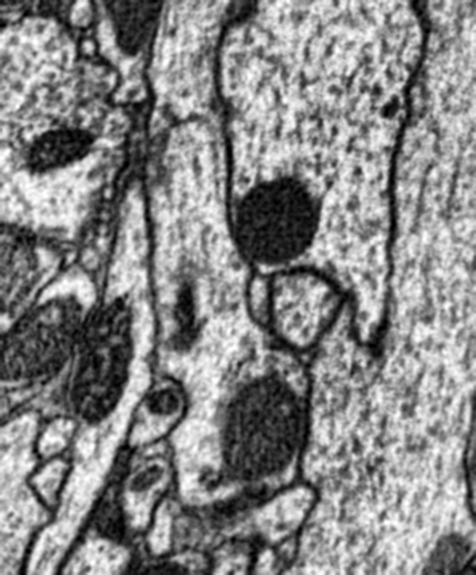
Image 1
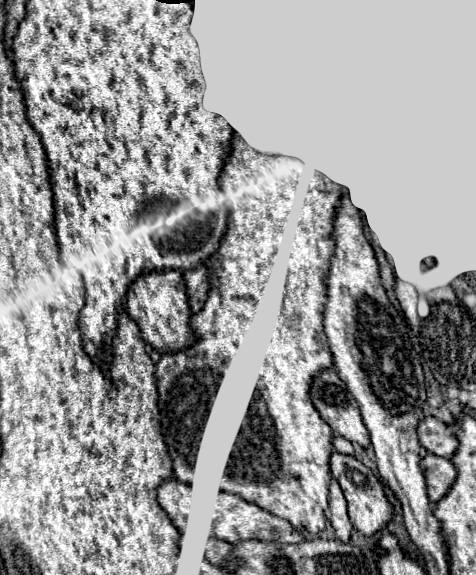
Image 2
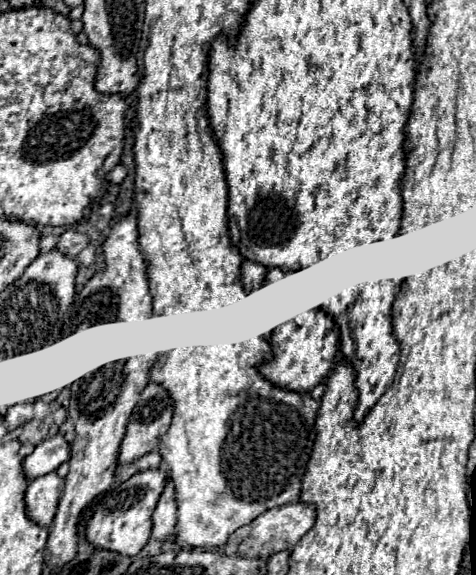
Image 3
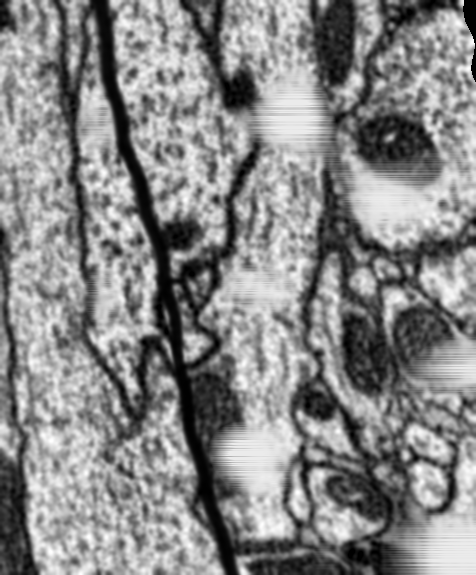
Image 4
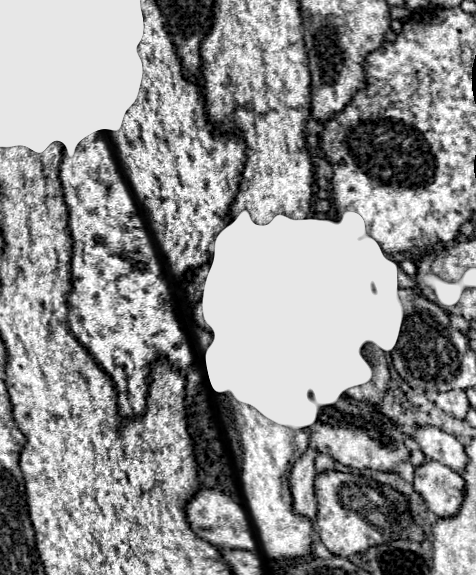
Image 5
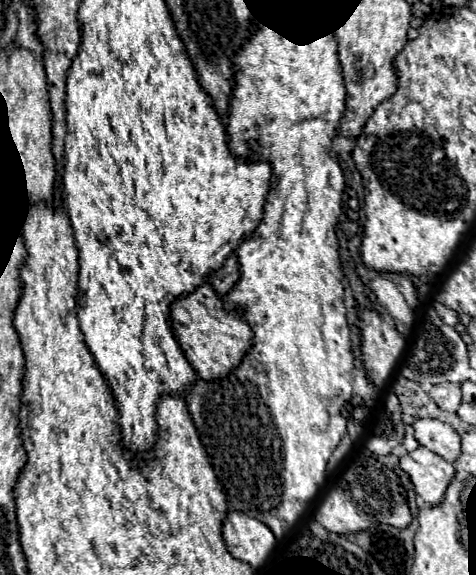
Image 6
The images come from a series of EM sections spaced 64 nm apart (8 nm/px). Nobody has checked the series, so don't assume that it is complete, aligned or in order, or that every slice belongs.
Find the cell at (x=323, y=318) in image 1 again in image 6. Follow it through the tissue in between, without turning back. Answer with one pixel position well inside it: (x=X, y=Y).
(x=212, y=339)

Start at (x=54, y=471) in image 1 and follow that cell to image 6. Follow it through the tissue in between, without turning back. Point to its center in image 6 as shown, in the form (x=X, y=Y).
(x=431, y=475)

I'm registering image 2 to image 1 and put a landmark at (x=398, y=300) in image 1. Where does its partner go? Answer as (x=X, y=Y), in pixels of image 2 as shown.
(x=73, y=292)

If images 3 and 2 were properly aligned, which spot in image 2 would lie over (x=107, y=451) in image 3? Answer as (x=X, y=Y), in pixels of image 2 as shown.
(x=384, y=438)

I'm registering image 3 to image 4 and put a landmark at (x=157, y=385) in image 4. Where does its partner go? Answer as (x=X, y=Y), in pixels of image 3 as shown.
(x=337, y=414)

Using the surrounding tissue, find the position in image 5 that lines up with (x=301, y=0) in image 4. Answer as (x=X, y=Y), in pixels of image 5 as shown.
(x=290, y=1)

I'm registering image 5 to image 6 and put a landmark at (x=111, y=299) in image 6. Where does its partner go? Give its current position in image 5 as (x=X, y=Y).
(x=109, y=289)

